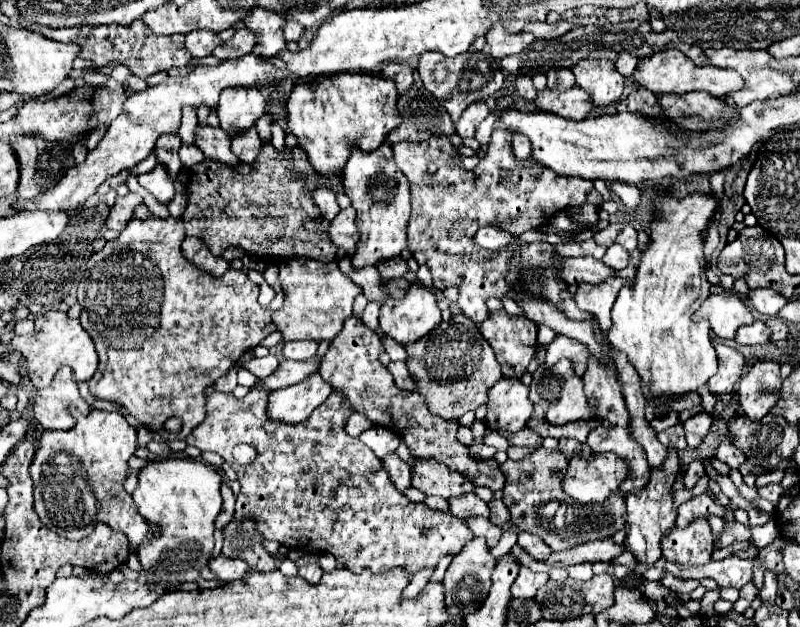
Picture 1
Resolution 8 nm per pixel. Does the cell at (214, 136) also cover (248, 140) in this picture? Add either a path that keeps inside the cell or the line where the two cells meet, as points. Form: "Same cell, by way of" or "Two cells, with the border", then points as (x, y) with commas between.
Two cells, with the border (230, 136), (232, 152), (239, 158), (240, 163)

